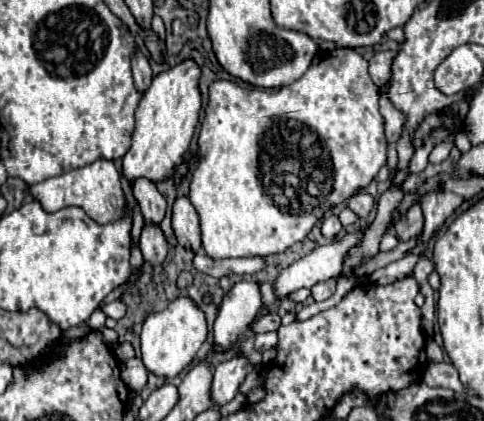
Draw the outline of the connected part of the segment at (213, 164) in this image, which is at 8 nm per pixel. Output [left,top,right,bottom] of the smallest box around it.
[190,49,386,259]

